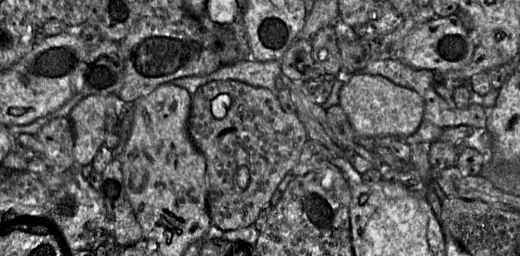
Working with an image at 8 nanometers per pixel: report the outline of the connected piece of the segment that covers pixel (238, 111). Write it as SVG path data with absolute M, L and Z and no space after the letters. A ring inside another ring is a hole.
M239 80L211 81L199 87L192 95L187 130L206 160L211 221L223 231L254 224L308 140L297 114L285 112L271 90Z

